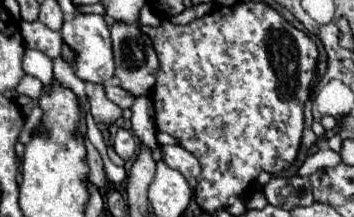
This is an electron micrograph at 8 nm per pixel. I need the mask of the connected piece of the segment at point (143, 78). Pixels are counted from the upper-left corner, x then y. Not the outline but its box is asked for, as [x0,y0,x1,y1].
[112,23,158,97]

